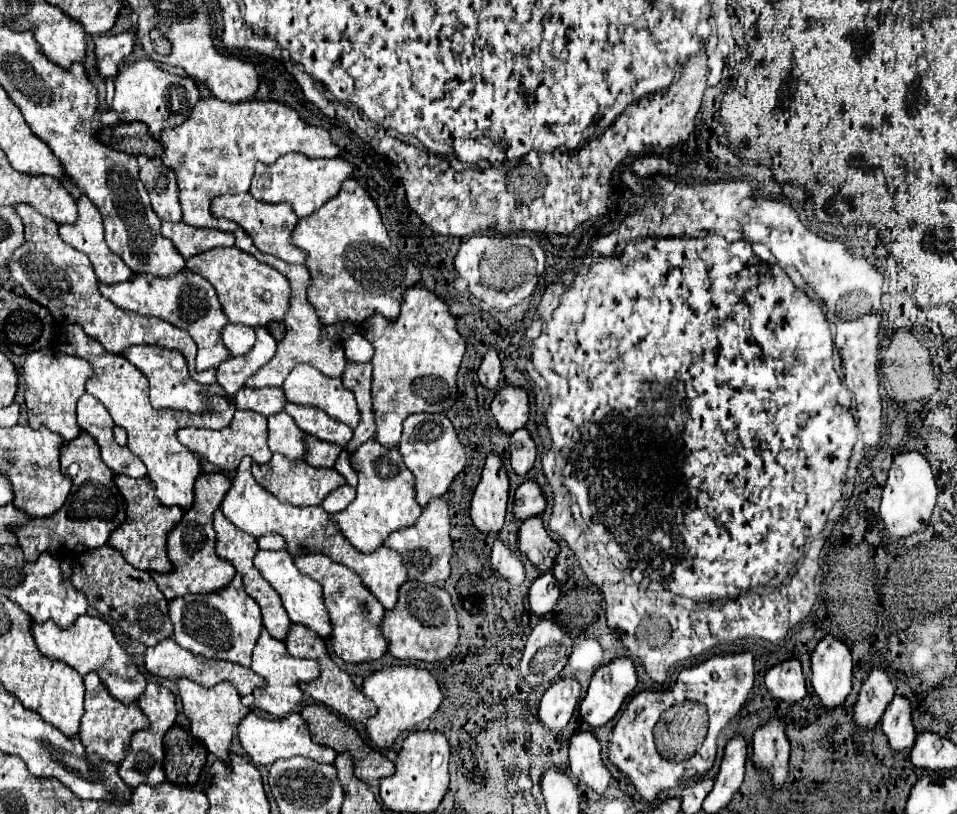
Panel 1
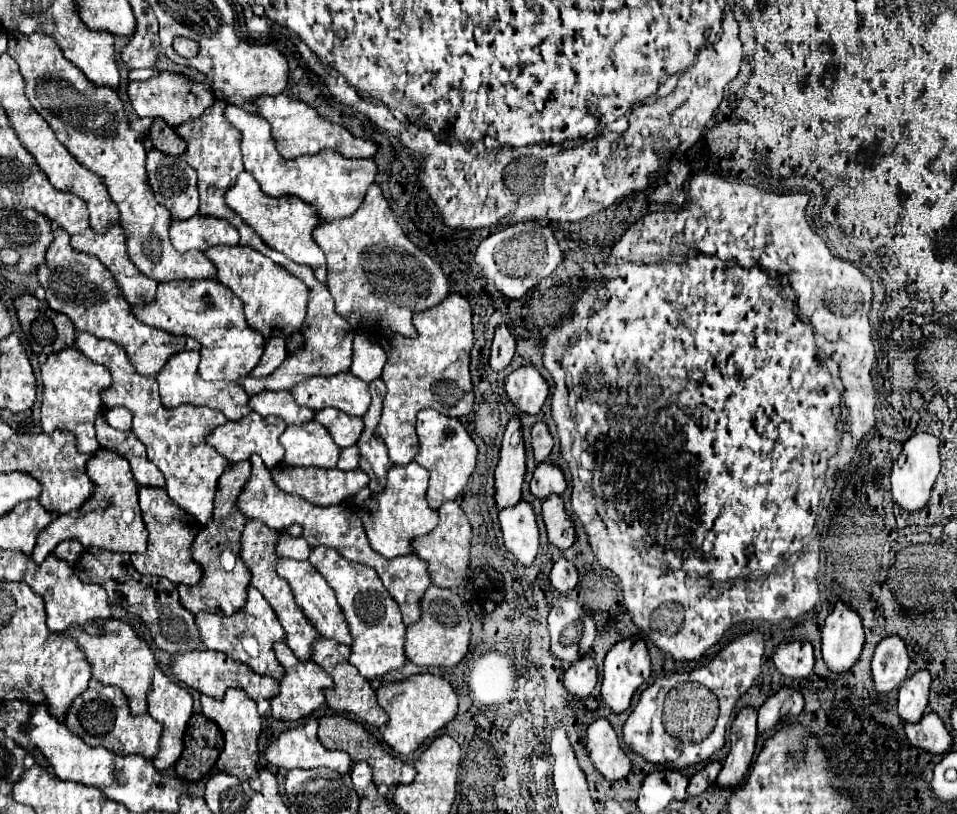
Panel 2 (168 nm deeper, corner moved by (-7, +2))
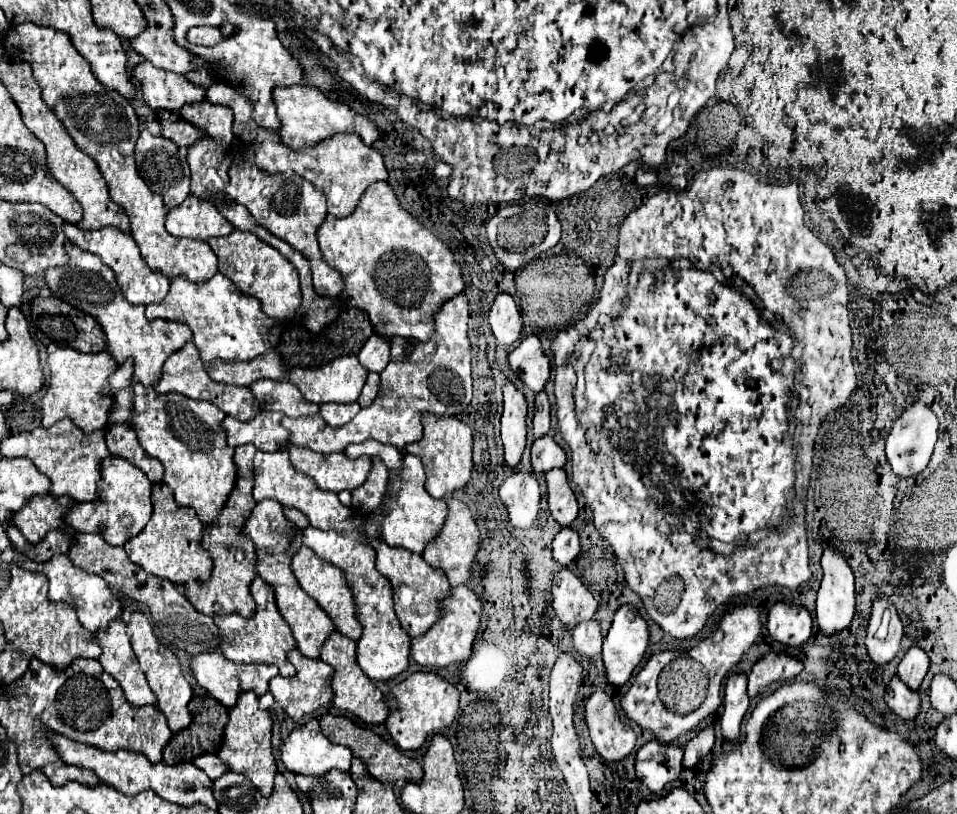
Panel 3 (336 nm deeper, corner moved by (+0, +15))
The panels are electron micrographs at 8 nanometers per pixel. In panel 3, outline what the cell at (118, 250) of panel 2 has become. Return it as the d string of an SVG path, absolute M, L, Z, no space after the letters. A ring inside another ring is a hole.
M65 223L63 229L65 229L65 235L69 241L73 241L75 245L79 245L81 249L85 249L89 253L99 255L103 259L103 263L113 269L115 279L117 279L117 283L119 283L119 287L125 293L129 303L149 305L149 303L161 301L167 295L169 279L163 273L153 271L153 269L149 269L149 265L145 265L145 261L141 259L139 247L137 247L135 239L131 237L131 233L125 233L117 227L103 227L99 231L83 231L73 223Z

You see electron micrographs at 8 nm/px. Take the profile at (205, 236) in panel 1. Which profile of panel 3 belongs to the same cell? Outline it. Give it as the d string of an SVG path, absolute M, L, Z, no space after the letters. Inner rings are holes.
M189 195L177 209L167 213L165 229L173 237L189 237L189 239L209 239L217 235L229 235L233 225L219 215L219 211L209 203Z

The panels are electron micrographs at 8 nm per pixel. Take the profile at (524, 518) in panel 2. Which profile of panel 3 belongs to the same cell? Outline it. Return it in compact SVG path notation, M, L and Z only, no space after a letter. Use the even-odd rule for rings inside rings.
M517 471L499 487L499 499L509 511L509 523L517 529L529 529L539 513L539 483L533 473Z

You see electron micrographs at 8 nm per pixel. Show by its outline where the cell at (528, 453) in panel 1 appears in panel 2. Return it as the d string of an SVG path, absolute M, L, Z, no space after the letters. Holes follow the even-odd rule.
M538 420L536 424L534 424L534 428L532 428L532 448L534 448L534 458L536 458L536 462L544 462L548 456L550 456L550 452L552 452L552 446L554 446L554 440L552 440L552 436L550 436L550 432L548 432L548 426L546 426L546 422L542 422L542 420Z

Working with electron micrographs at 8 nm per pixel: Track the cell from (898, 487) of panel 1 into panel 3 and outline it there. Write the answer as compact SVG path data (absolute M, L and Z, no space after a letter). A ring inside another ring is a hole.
M913 403L895 421L895 425L887 437L885 453L887 453L887 461L893 469L893 473L897 477L901 477L901 479L917 477L927 467L931 453L933 453L933 447L935 447L935 441L937 441L937 425L939 425L939 421L937 421L935 413L923 403Z

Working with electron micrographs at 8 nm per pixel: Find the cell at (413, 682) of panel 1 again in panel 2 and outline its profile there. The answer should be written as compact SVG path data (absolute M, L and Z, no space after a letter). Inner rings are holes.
M414 674L404 682L390 682L378 688L378 704L388 714L384 742L398 754L412 754L424 740L448 726L458 712L458 698L450 682L434 674Z

